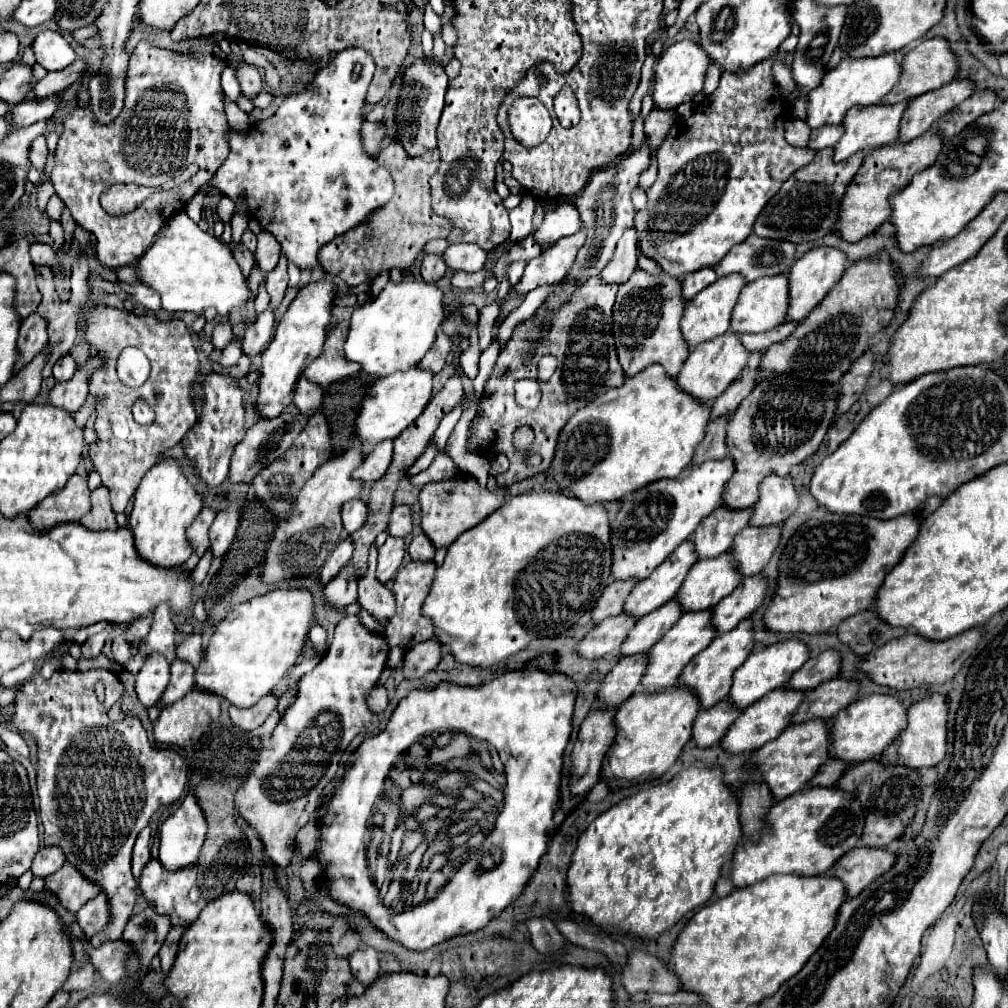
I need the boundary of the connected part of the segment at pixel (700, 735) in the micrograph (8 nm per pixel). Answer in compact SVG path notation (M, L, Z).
M720 701L712 709L700 711L700 715L696 715L696 723L692 725L692 739L696 747L706 749L716 745L740 713L742 711L732 709L730 701Z

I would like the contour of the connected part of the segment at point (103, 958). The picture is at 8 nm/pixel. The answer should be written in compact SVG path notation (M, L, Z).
M110 941L100 947L92 947L88 943L86 947L90 965L94 965L100 977L112 985L122 983L126 979L126 971L124 971L126 953L132 953L132 947L126 941Z

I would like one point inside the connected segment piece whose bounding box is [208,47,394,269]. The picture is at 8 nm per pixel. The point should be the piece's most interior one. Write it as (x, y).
(302, 174)

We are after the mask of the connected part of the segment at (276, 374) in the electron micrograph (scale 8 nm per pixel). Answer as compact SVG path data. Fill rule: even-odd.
M328 281L310 283L298 291L296 299L290 303L288 311L280 319L272 343L262 353L262 367L260 367L262 375L256 397L256 413L260 415L260 419L274 419L292 403L296 379L302 375L302 369L322 353L334 295L336 287L332 283Z

